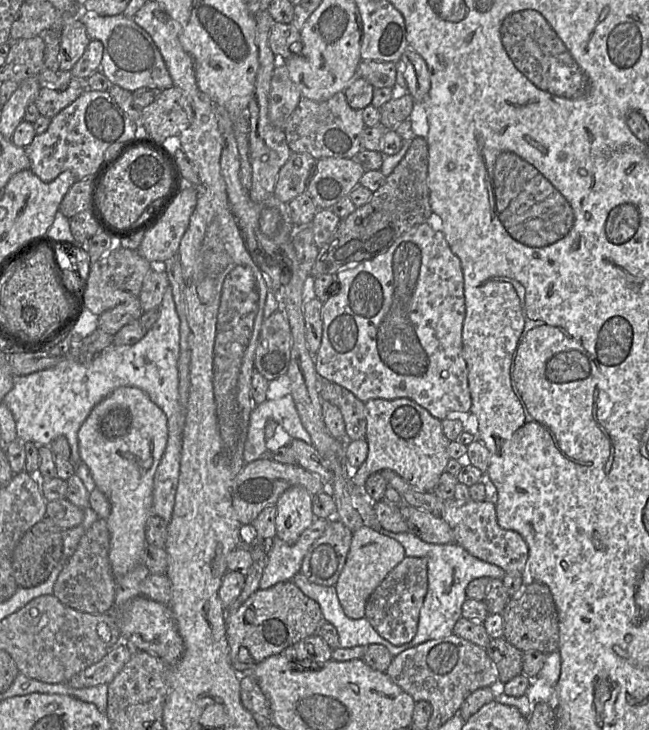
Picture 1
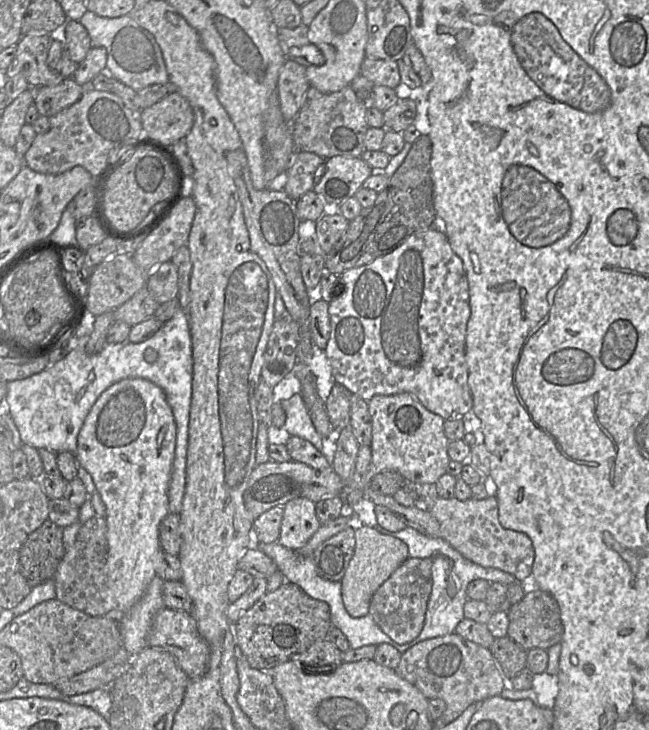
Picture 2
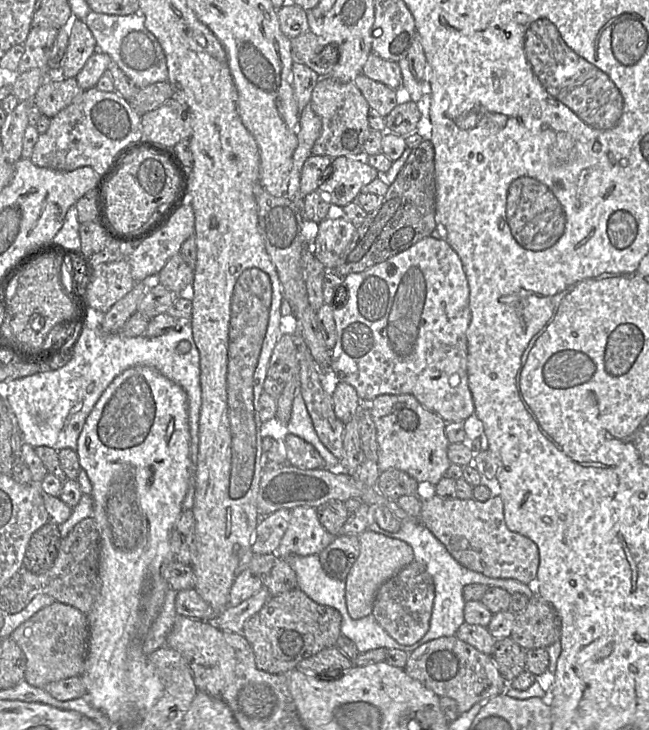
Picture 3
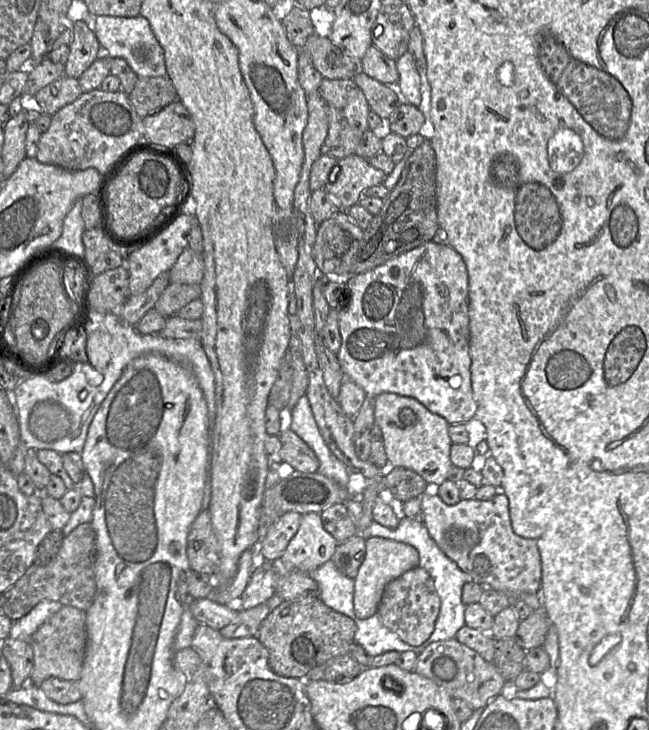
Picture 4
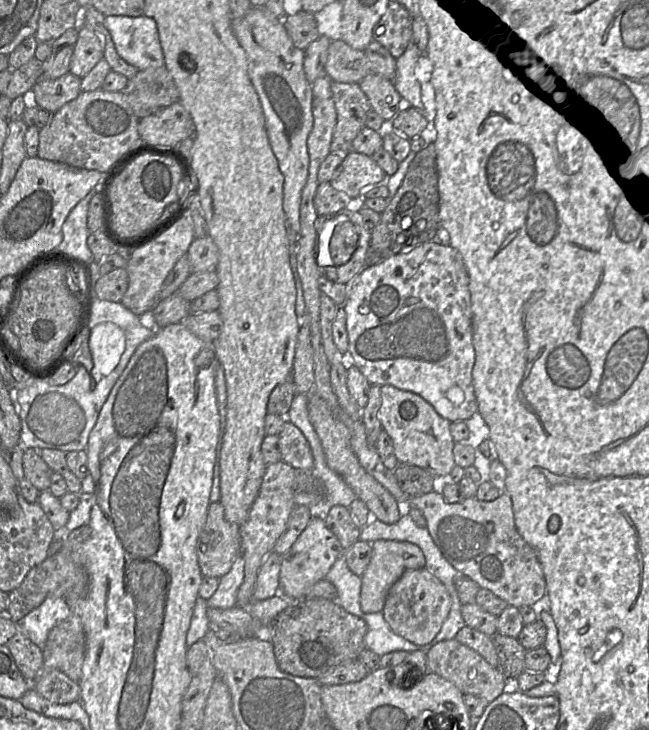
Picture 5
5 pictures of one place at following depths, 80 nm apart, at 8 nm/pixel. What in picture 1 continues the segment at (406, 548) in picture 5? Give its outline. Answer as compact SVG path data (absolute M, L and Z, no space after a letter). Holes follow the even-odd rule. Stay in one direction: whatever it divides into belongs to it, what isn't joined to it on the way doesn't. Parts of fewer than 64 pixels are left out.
M363 525L353 532L344 567L335 584L338 600L347 617L351 619L365 617L369 596L405 556L404 547L397 540L381 534L378 527Z

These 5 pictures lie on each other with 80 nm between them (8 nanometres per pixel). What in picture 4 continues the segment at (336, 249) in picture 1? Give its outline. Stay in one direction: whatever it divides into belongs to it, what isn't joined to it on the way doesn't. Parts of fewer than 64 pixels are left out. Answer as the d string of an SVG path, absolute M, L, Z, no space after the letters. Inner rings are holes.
M430 141L414 150L407 161L401 176L383 199L384 203L371 223L365 228L358 251L352 258L350 275L357 275L371 270L414 248L422 246L437 234L436 157Z

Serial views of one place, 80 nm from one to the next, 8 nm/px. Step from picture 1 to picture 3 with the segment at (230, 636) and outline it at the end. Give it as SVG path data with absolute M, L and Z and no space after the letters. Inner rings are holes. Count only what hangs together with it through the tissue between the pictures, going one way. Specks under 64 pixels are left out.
M297 587L272 595L260 611L245 622L242 635L250 643L259 669L288 674L302 660L325 648L336 647L341 622L341 614L336 609L315 602Z

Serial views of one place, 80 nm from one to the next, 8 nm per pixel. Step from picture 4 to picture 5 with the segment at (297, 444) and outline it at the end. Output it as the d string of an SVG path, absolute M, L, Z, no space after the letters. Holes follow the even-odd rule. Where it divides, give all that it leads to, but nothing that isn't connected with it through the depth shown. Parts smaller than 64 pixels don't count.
M285 421L278 436L281 461L297 472L311 472L314 457L303 433L291 422Z

